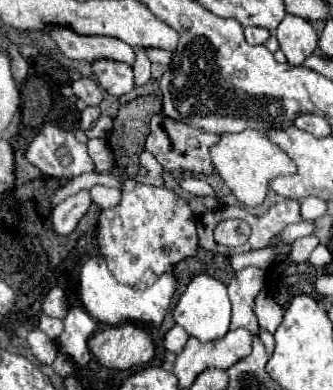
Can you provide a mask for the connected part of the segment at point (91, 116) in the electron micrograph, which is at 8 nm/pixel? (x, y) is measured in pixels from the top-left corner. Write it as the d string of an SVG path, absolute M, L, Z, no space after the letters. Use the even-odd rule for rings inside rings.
M88 106L82 116L80 116L80 128L82 130L88 130L96 120L100 118L100 108L98 106Z

